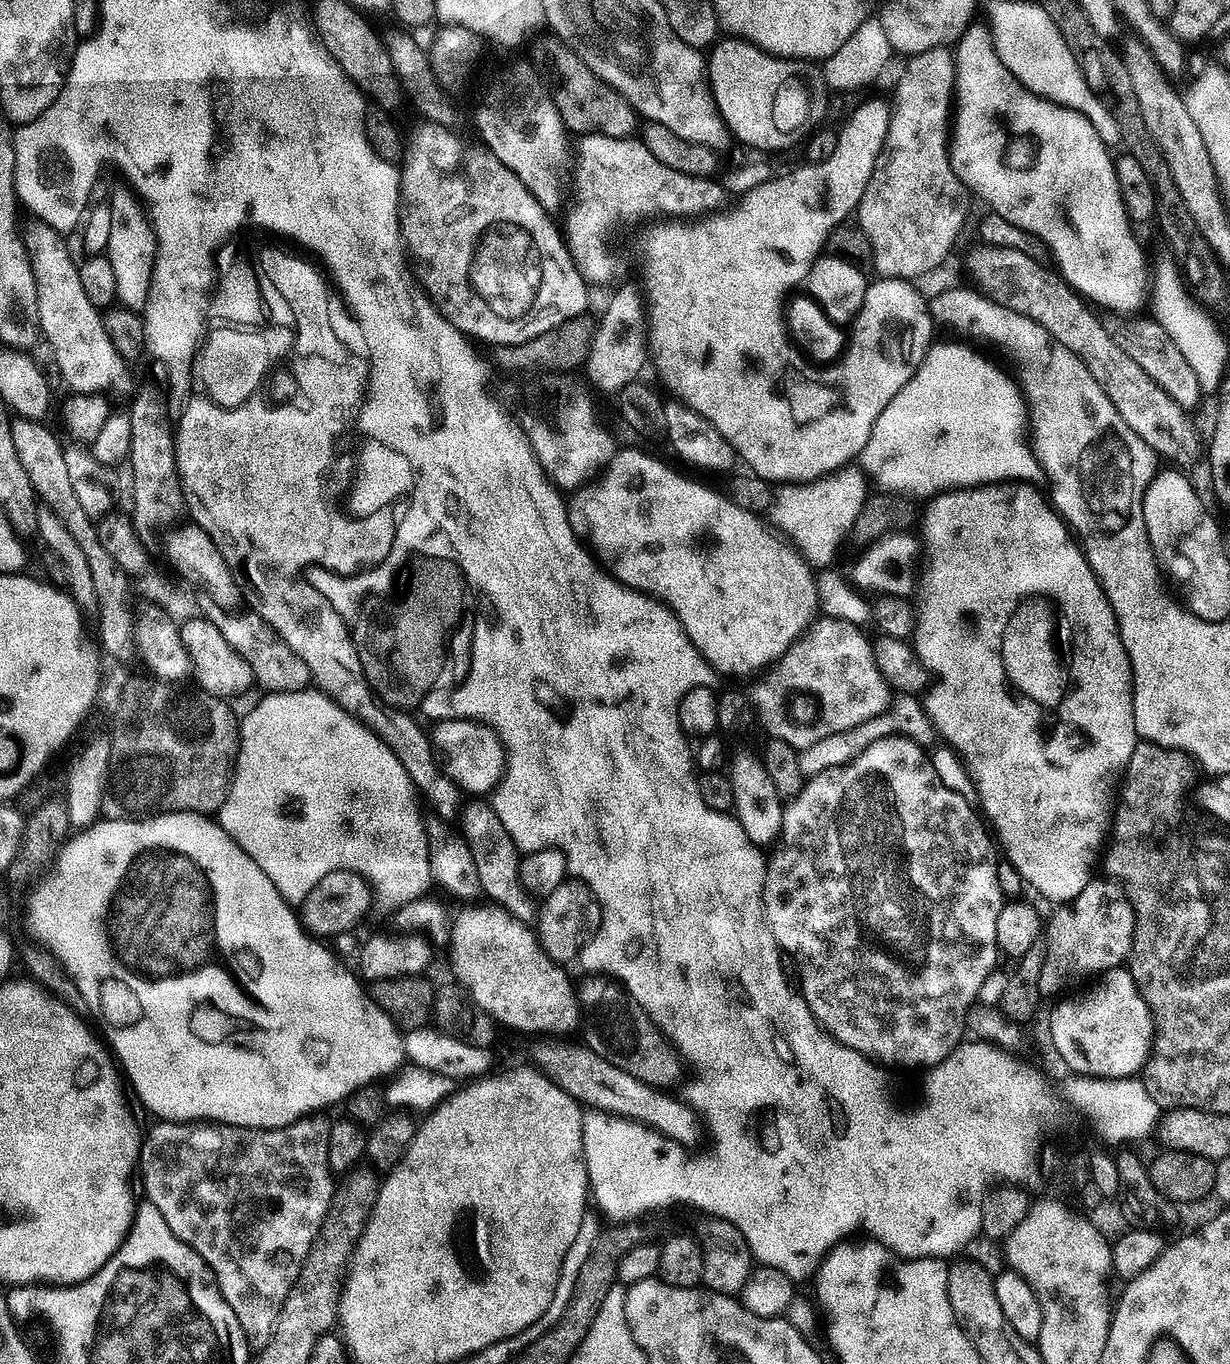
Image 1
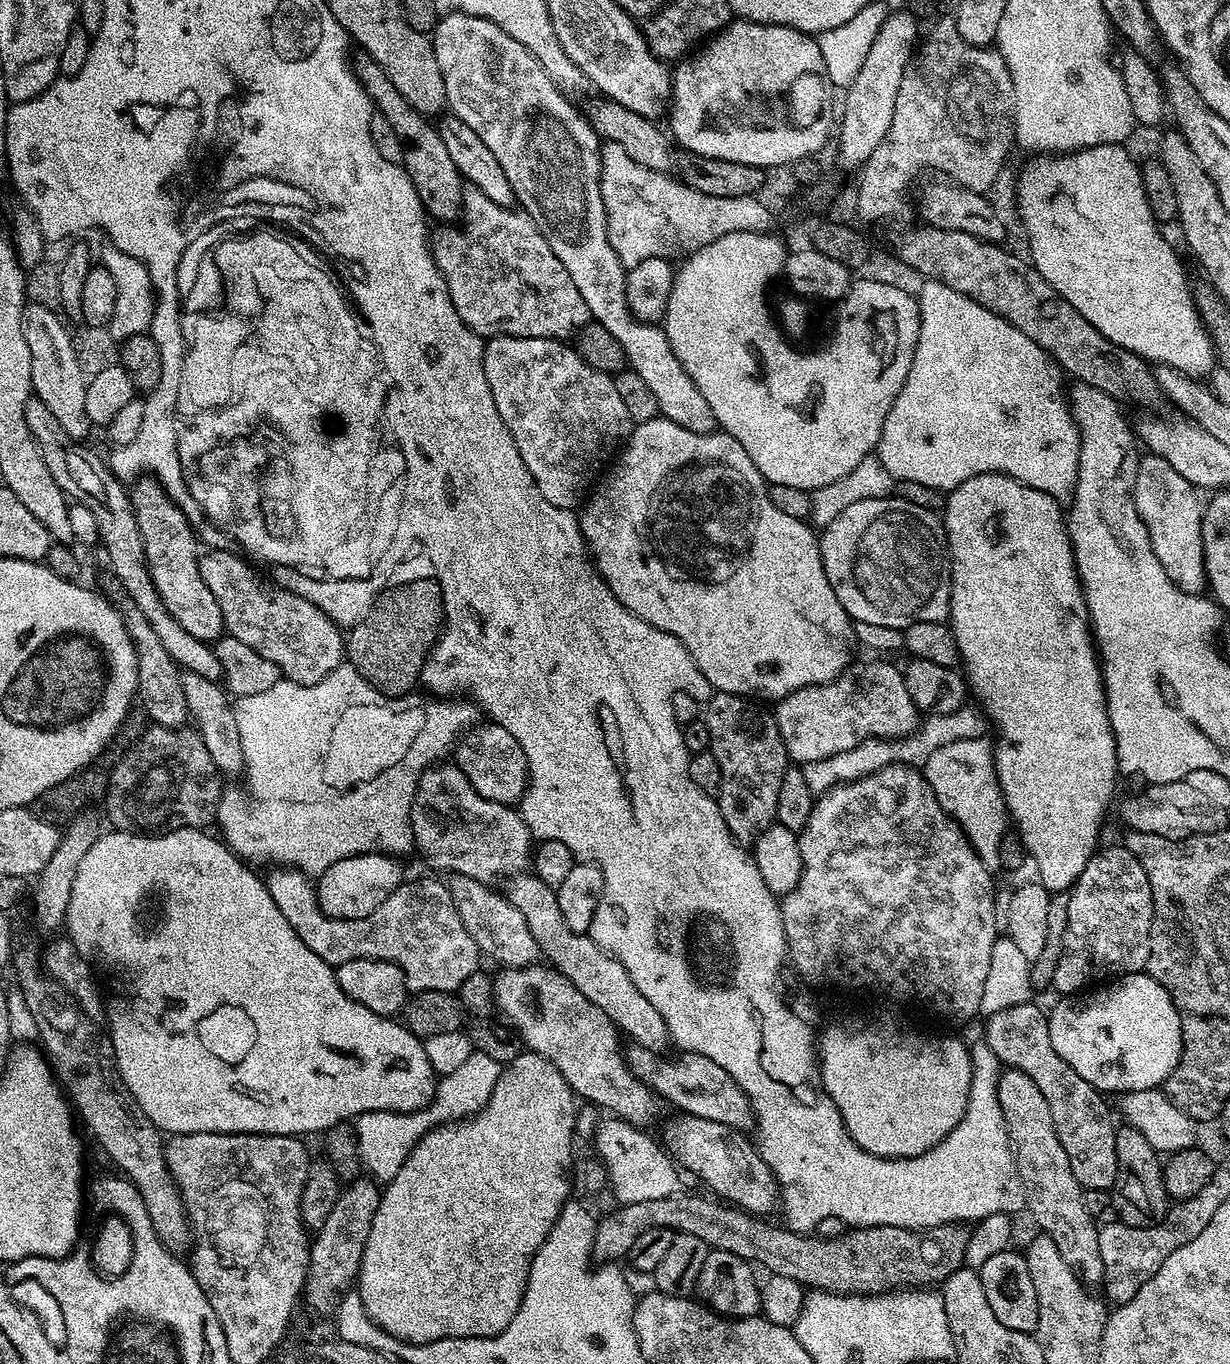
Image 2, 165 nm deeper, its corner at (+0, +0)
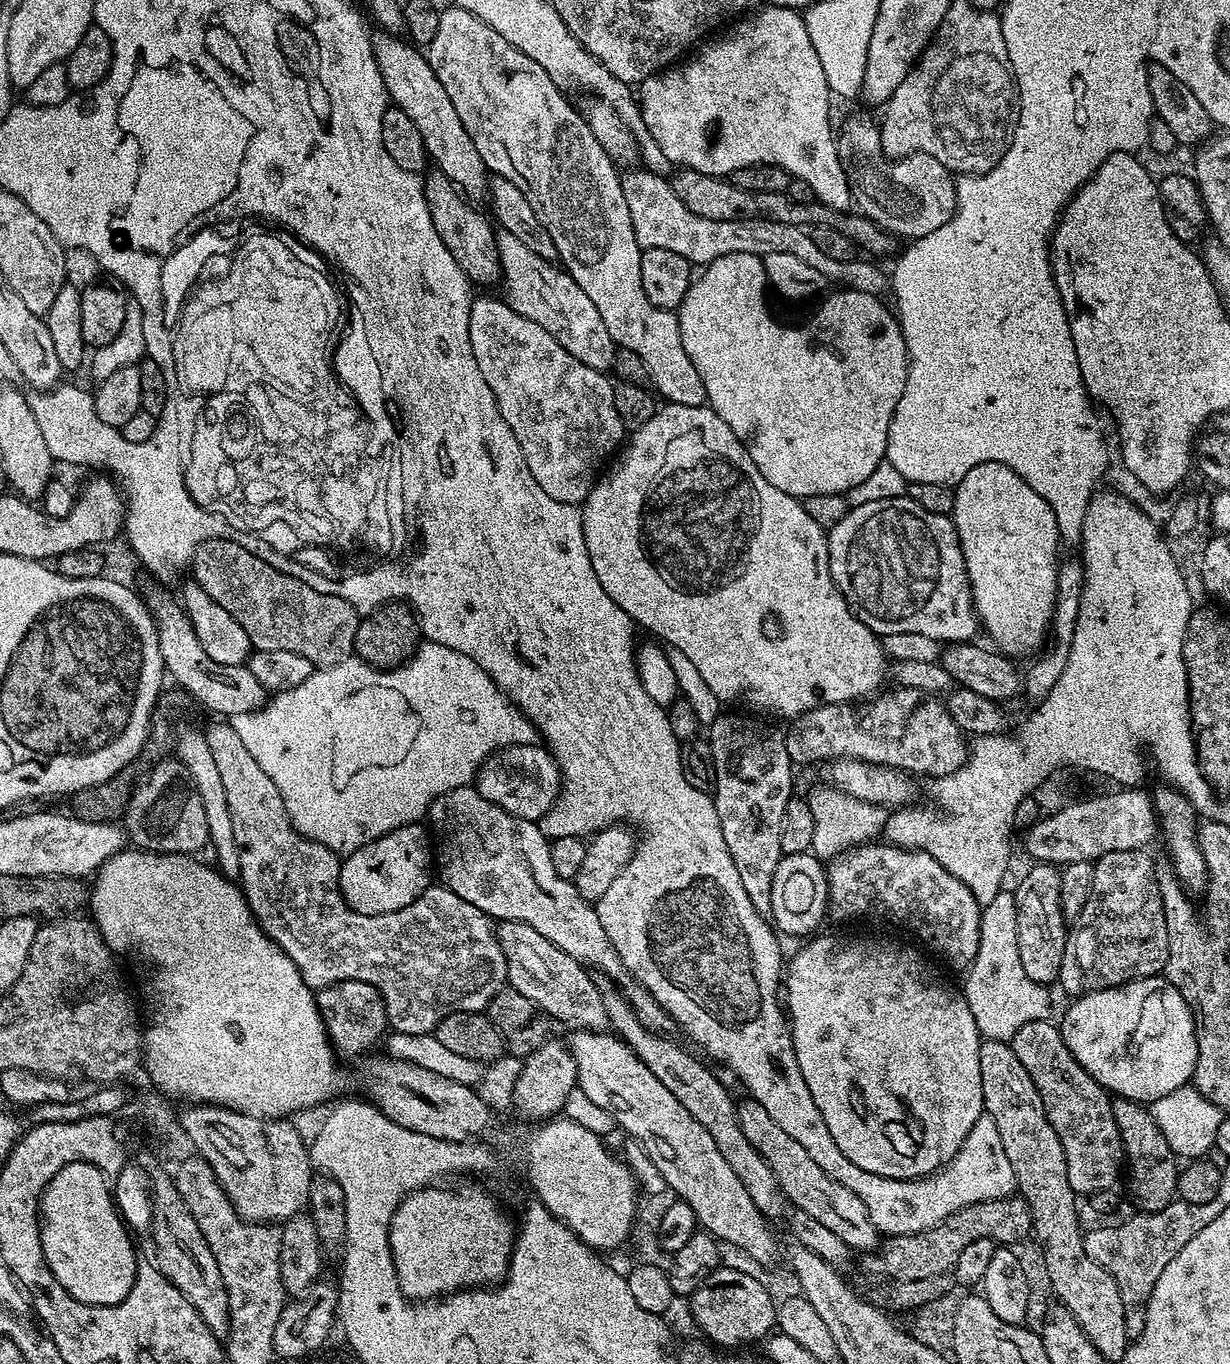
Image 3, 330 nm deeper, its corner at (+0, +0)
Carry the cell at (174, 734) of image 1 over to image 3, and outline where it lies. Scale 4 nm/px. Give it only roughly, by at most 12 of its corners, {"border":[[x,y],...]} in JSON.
{"border":[[160,760],[122,817],[137,849],[207,849],[206,814],[186,766]]}

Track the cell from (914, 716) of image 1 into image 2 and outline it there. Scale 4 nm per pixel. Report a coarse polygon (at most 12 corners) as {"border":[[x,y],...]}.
{"border":[[979,707],[925,715],[911,736],[867,740],[803,765],[823,794],[891,764],[922,766],[942,746],[985,738]]}

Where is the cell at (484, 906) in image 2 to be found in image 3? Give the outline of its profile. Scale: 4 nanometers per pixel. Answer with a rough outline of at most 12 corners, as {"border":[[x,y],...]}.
{"border":[[524,921],[495,930],[508,984],[572,1030],[609,1027],[590,972]]}

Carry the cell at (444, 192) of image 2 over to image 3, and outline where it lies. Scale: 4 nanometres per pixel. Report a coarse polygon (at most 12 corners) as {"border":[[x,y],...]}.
{"border":[[435,170],[423,177],[430,222],[462,274],[499,285],[497,229]]}

